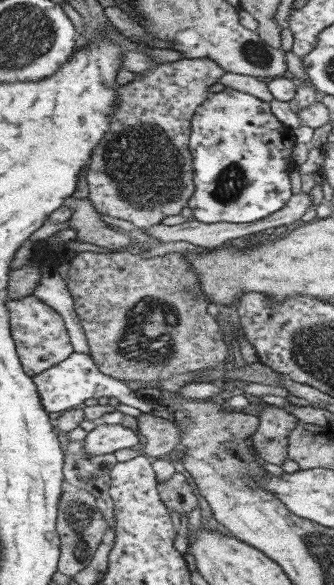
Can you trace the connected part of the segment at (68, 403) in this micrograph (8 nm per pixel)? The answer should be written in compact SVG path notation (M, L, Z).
M72 351L63 361L42 371L39 375L37 373L32 375L31 379L40 397L41 407L46 411L46 414L55 413L55 411L67 411L79 405L84 399L115 397L123 405L138 409L141 414L147 413L155 417L161 417L161 419L174 423L176 427L187 425L187 421L189 420L185 418L185 414L182 411L172 406L165 406L158 402L147 403L146 401L137 399L135 391L128 388L121 380L113 379L113 377L101 373L94 364L93 358L86 353Z

